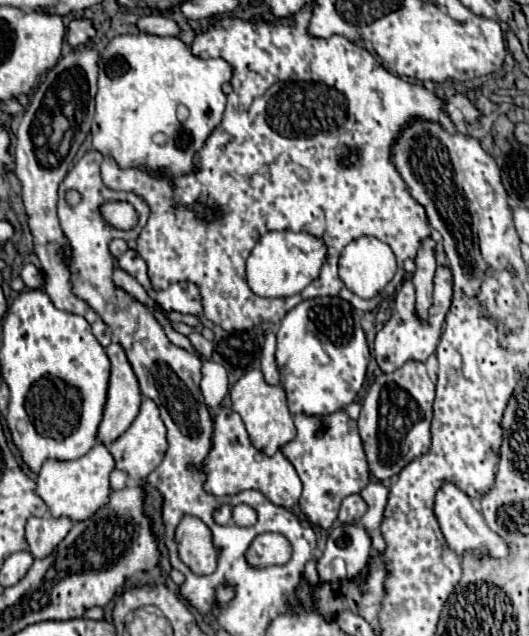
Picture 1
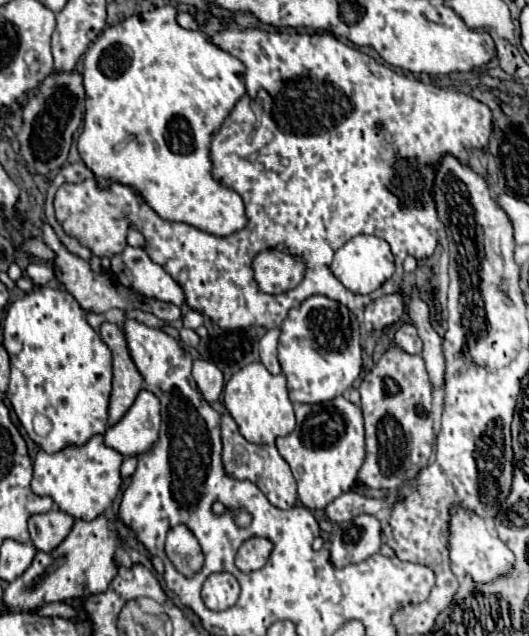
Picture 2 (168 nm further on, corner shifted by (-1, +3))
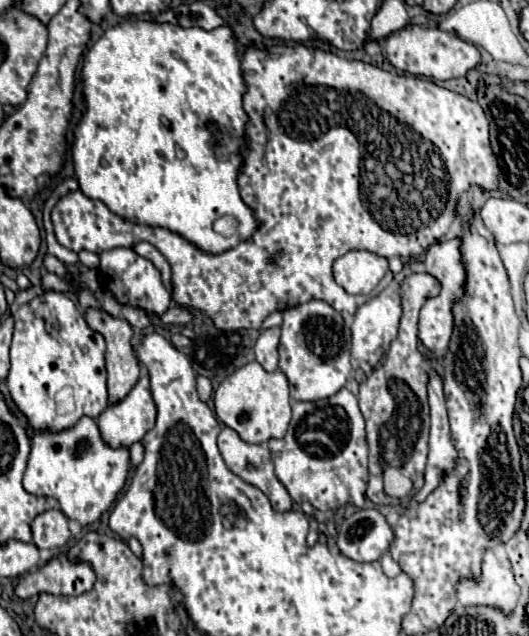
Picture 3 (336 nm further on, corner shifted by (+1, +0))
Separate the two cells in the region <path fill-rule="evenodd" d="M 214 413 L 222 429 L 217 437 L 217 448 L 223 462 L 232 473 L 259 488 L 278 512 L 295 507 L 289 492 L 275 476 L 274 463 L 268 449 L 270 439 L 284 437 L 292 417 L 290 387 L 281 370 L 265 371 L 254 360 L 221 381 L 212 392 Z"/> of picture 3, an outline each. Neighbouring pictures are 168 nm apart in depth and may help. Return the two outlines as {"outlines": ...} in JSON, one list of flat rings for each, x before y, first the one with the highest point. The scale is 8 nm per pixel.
{"outlines":[[[254,360,232,373,221,381,212,392,214,413,221,425,234,429,245,443,268,444,270,439,284,437,292,417,290,387,287,376,281,370,265,371,258,361]],[[222,425,222,429,217,437,217,448,219,448,227,468,235,475,241,477,243,481,246,481,248,484,250,483,252,486,254,485,265,493,275,511,285,512,295,507,289,492,275,476,274,463,271,459,268,444,245,443,234,429]]]}

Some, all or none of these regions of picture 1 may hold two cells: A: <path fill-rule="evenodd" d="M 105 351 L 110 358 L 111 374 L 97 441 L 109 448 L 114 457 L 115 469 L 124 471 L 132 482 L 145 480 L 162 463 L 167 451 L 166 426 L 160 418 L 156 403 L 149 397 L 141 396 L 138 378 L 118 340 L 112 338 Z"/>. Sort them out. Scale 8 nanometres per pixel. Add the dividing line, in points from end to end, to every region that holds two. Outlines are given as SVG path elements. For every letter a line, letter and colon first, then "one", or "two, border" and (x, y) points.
A: two, border (143, 396), (138, 406), (138, 412), (129, 425), (107, 446)

